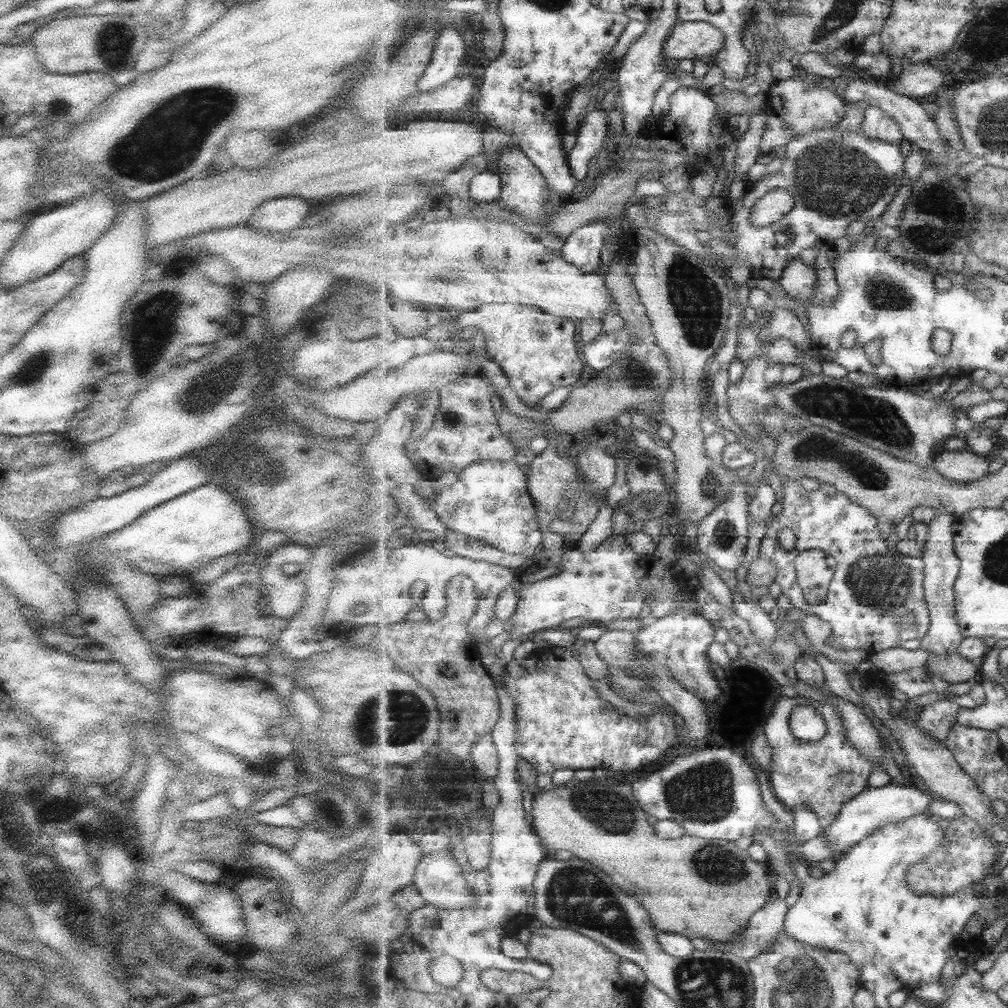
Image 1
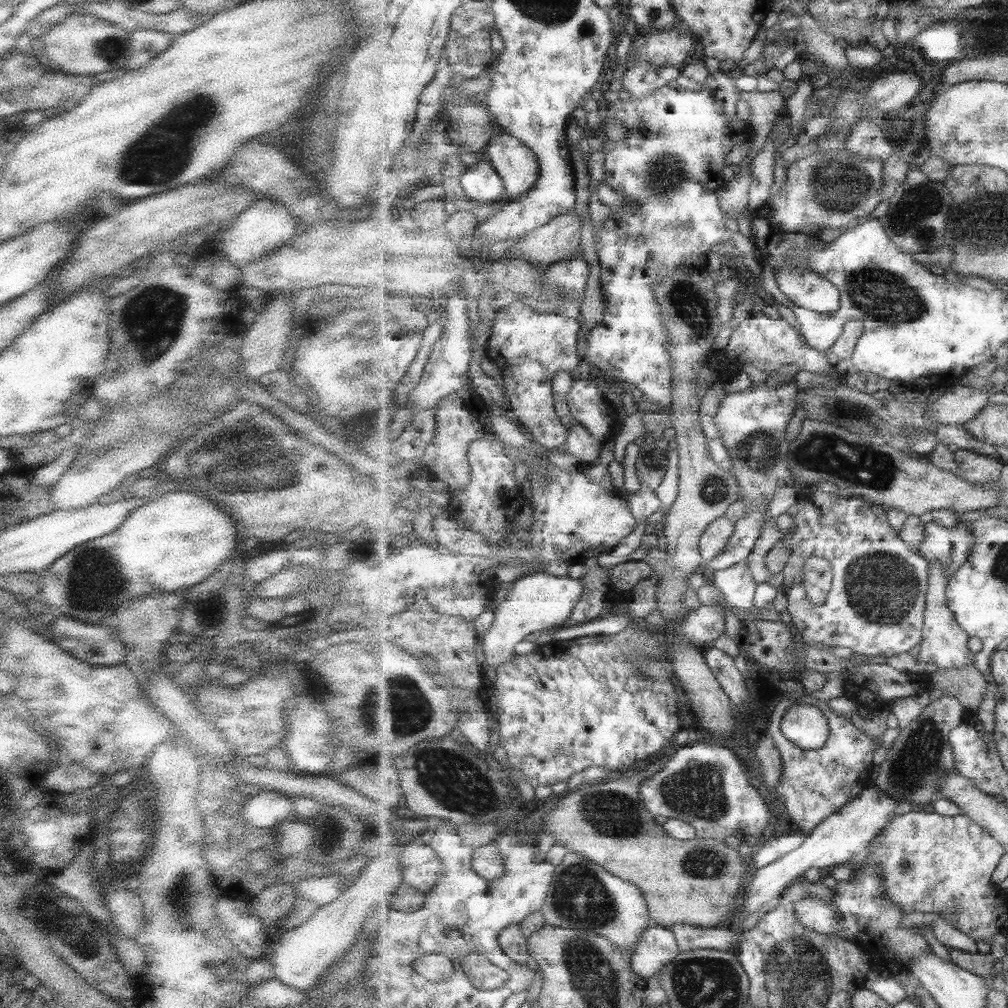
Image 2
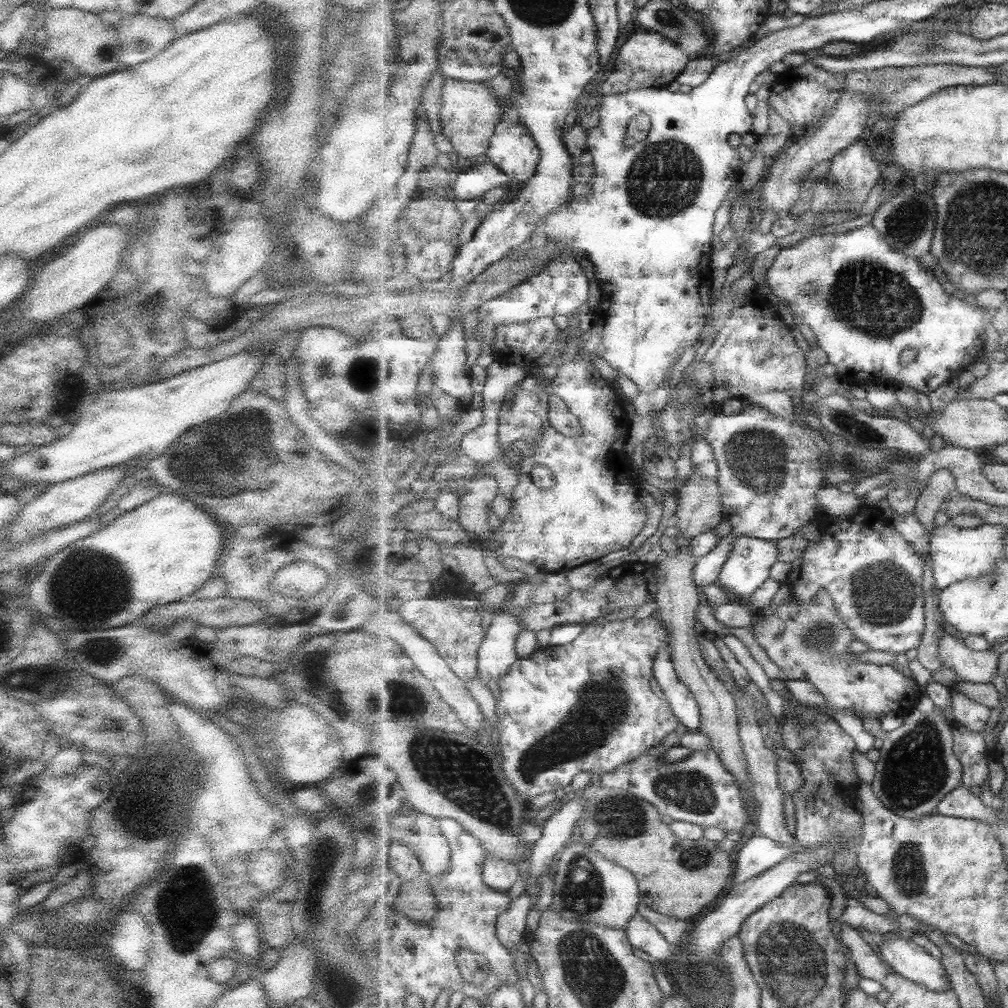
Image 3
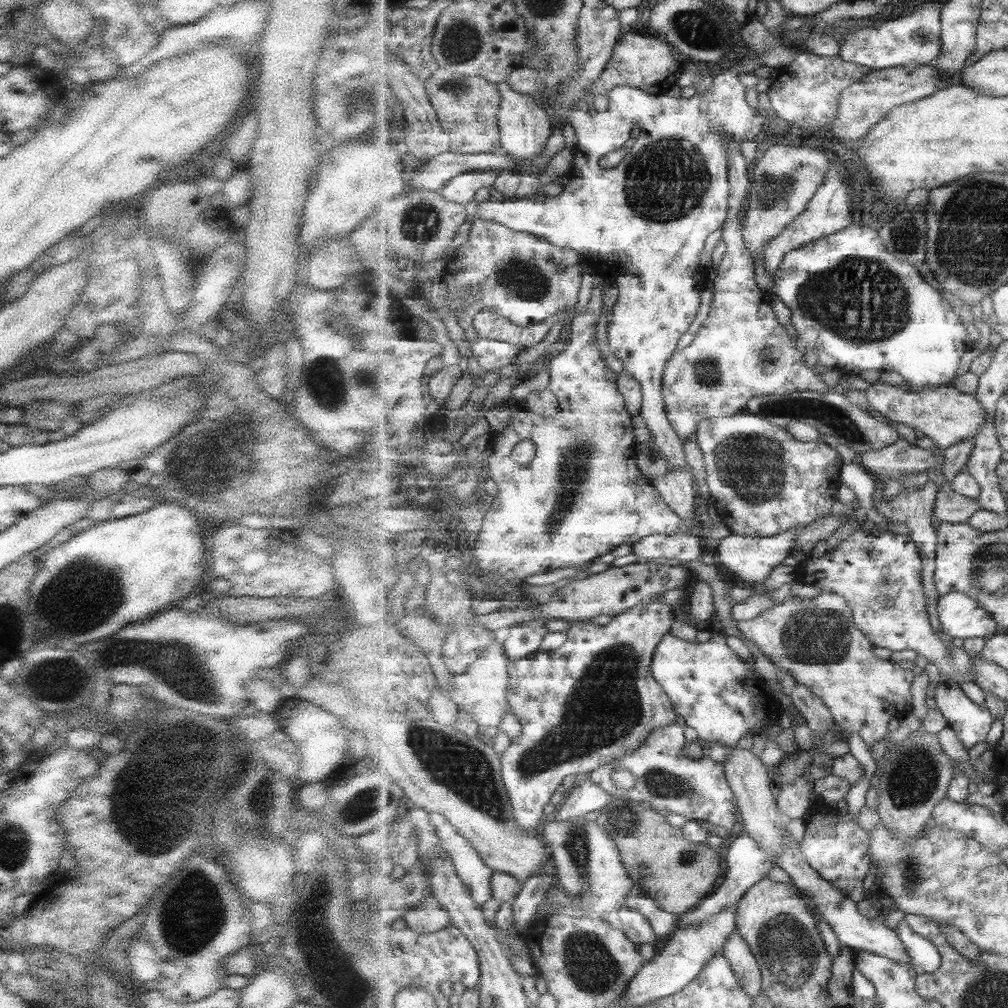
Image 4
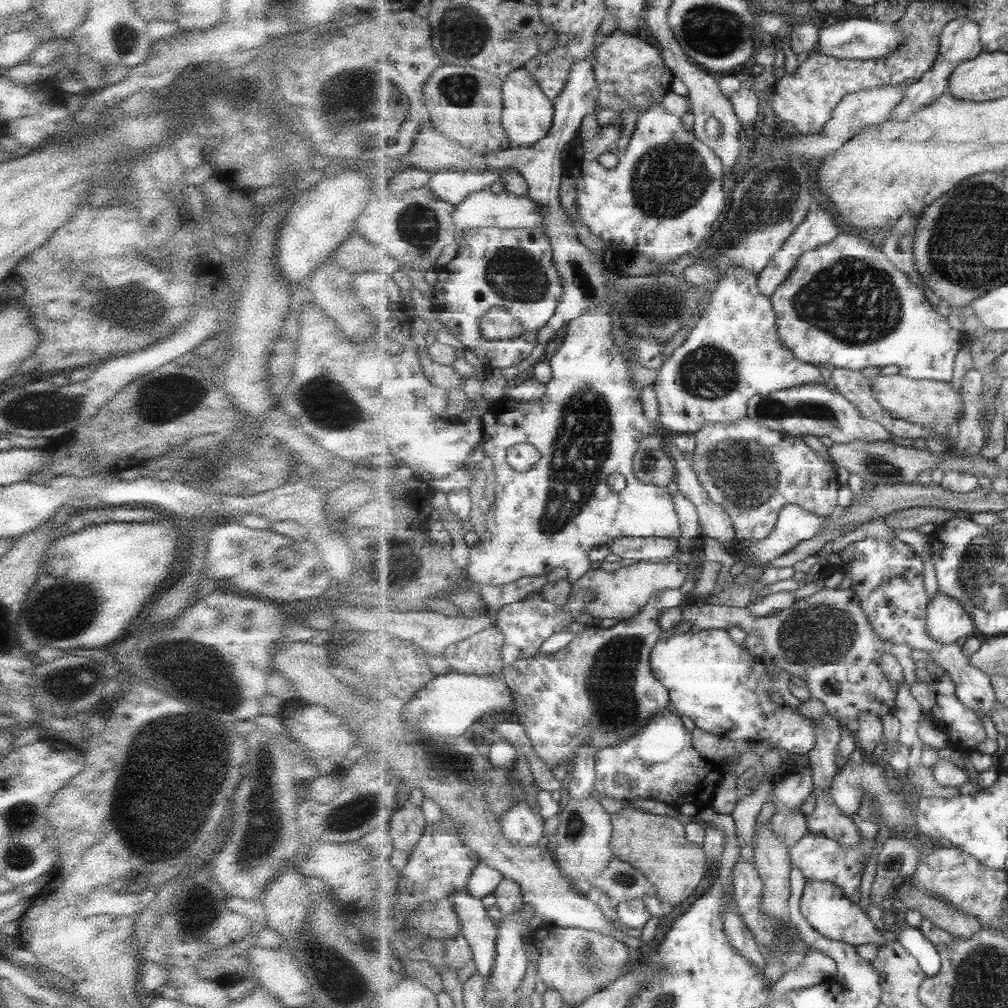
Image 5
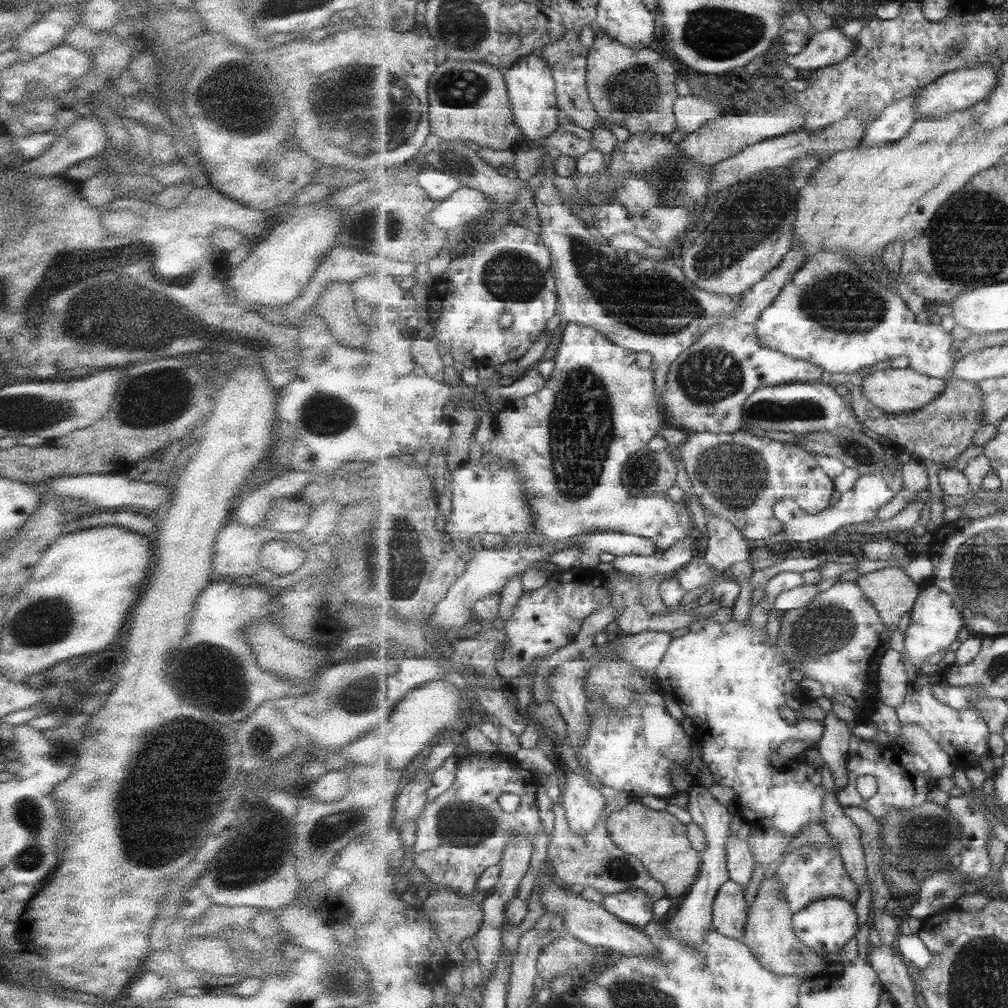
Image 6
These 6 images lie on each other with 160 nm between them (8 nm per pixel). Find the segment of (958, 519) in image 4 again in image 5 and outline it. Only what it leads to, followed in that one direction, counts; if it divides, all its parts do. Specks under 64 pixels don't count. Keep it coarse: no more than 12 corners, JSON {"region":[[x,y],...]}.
{"region":[[915,507],[885,516],[891,528],[911,530],[929,522],[941,526],[957,511]]}

